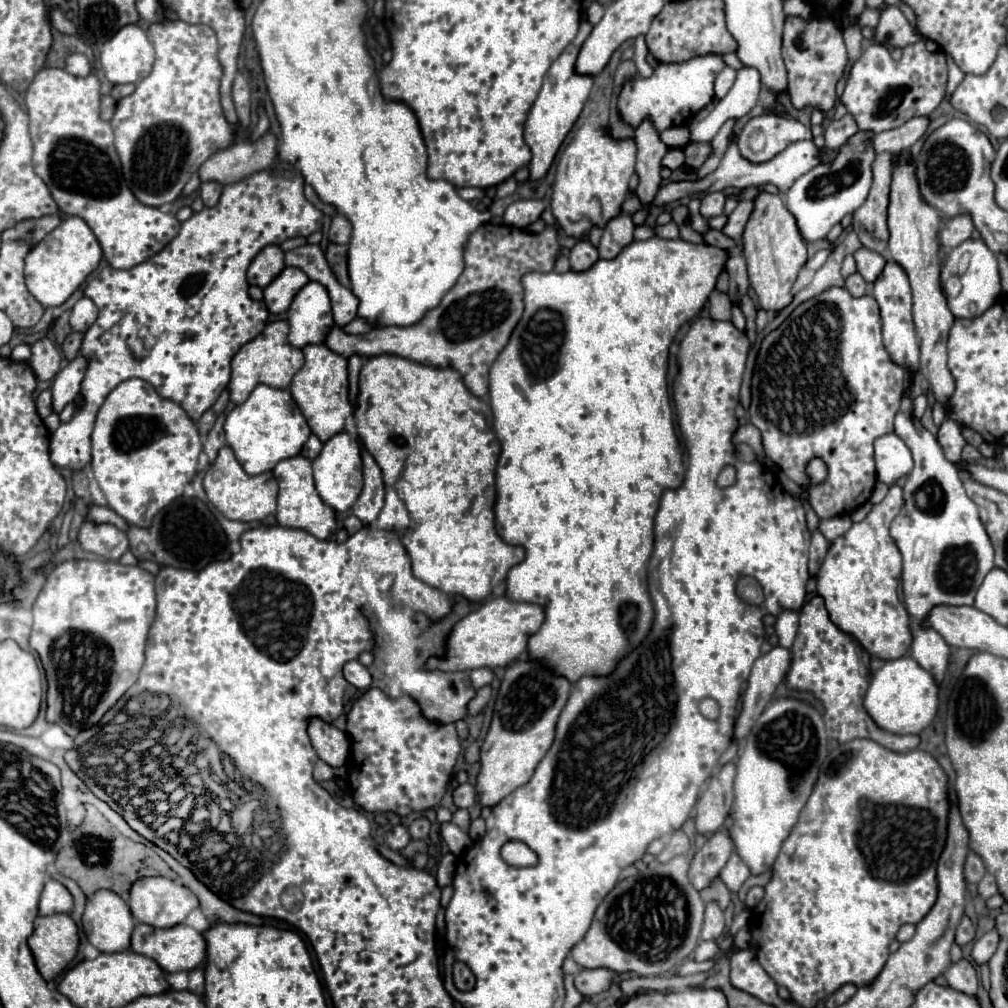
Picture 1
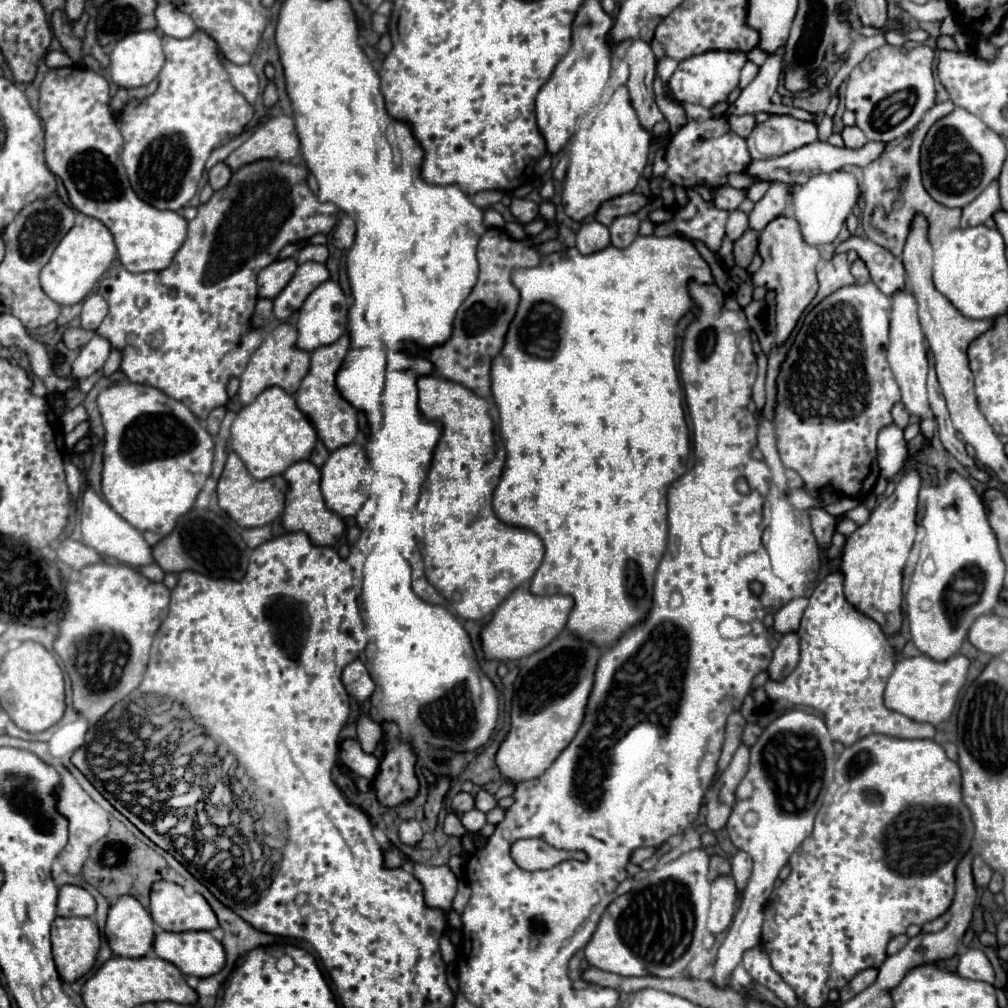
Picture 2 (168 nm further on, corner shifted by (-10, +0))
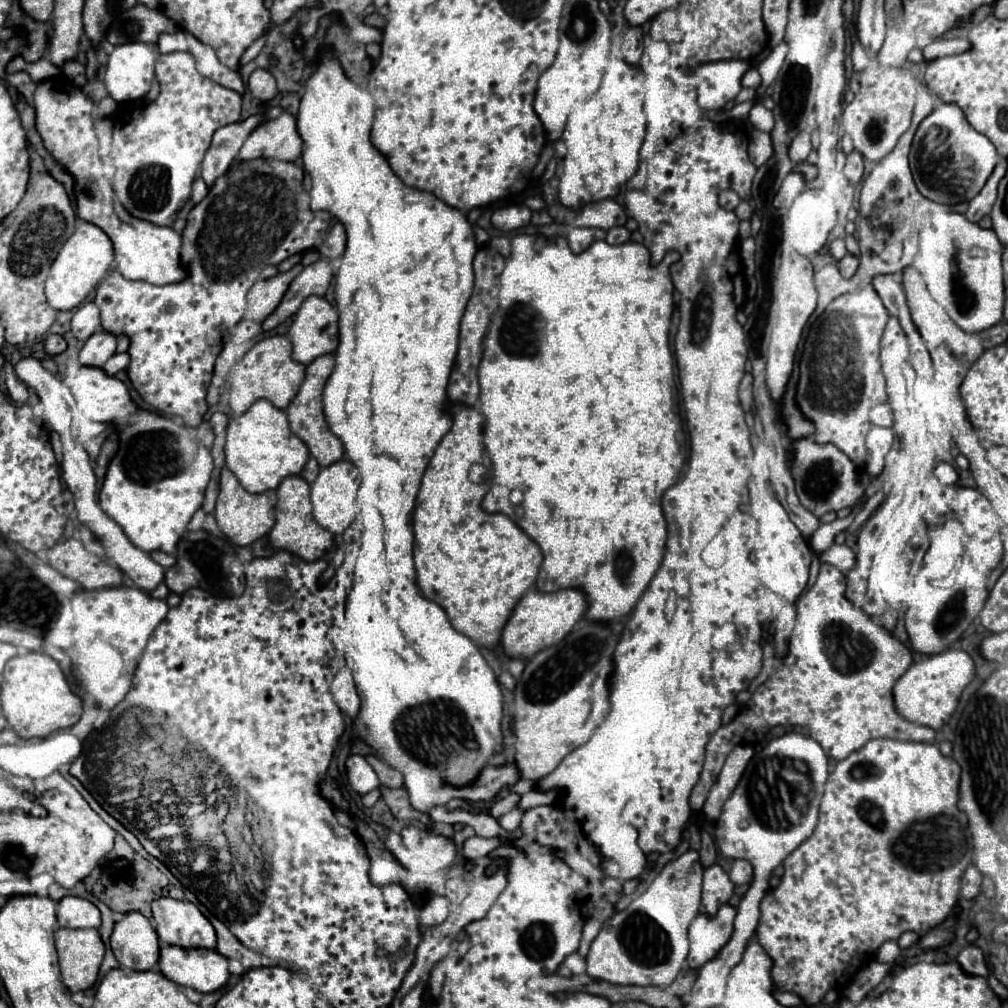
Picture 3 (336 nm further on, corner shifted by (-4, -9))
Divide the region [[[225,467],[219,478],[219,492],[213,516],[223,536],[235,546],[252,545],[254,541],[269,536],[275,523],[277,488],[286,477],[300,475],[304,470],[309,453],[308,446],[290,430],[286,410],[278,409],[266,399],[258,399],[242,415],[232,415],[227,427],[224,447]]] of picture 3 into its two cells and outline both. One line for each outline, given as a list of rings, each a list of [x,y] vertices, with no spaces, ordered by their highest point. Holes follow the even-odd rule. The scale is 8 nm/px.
[[[266,399],[255,401],[242,415],[232,415],[227,427],[224,454],[225,466],[234,473],[242,488],[255,494],[277,490],[286,477],[300,475],[311,456],[306,443],[290,430],[286,410],[278,409]]]
[[[226,466],[223,467],[219,478],[219,492],[215,502],[213,516],[223,536],[235,546],[252,545],[254,541],[269,536],[269,531],[275,523],[275,506],[277,490],[264,493],[250,493],[242,488],[238,479]]]

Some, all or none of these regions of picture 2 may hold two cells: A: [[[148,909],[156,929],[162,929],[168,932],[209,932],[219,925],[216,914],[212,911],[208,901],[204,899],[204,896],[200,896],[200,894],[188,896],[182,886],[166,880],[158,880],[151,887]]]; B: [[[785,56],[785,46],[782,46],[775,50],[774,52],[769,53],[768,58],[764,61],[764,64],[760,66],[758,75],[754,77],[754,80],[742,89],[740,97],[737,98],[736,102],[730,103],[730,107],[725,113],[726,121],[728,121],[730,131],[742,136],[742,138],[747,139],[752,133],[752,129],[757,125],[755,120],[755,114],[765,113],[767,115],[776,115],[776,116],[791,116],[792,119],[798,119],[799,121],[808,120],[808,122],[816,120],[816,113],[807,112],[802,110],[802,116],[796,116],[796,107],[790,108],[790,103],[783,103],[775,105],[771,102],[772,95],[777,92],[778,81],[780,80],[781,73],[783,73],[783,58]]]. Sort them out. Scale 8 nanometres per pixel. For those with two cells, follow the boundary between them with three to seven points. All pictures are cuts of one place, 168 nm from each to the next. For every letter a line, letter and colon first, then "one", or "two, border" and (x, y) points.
A: one
B: two, border (725, 115), (729, 113), (751, 113), (753, 115)

